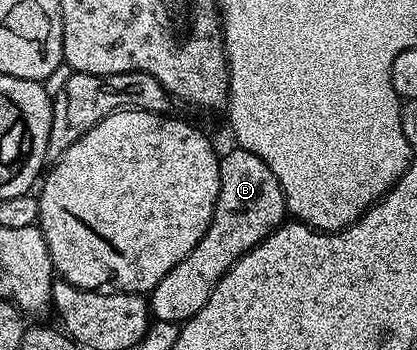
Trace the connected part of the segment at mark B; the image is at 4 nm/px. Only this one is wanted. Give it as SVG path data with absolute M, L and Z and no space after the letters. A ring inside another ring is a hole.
M231 148L219 159L219 195L215 205L215 217L209 224L207 234L201 236L197 248L154 286L149 292L149 309L160 322L185 323L209 300L213 288L229 272L229 268L245 252L265 240L285 221L283 189L269 172L269 164L253 152Z

